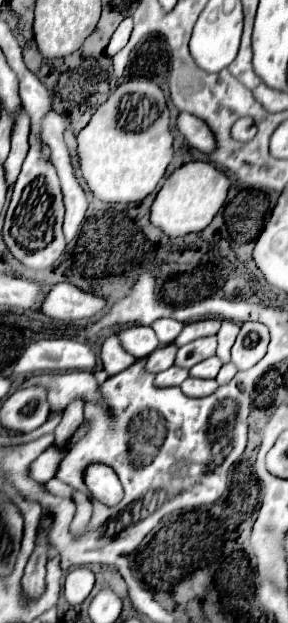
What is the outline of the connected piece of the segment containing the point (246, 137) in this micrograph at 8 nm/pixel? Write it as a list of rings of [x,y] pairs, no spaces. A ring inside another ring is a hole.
[[[239,118],[231,128],[231,136],[237,142],[249,142],[255,134],[257,134],[257,128],[253,118]]]

